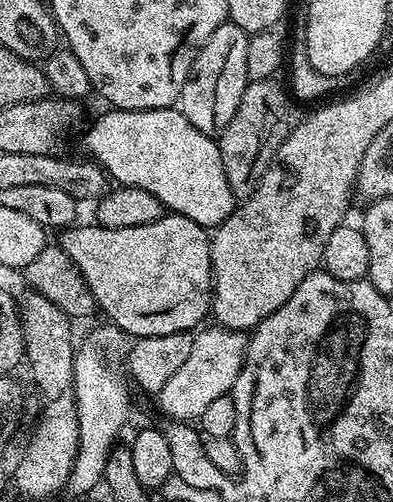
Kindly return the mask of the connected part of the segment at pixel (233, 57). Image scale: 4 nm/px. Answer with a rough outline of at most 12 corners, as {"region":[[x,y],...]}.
{"region":[[224,21],[194,58],[182,115],[211,136],[248,85],[250,35]]}

